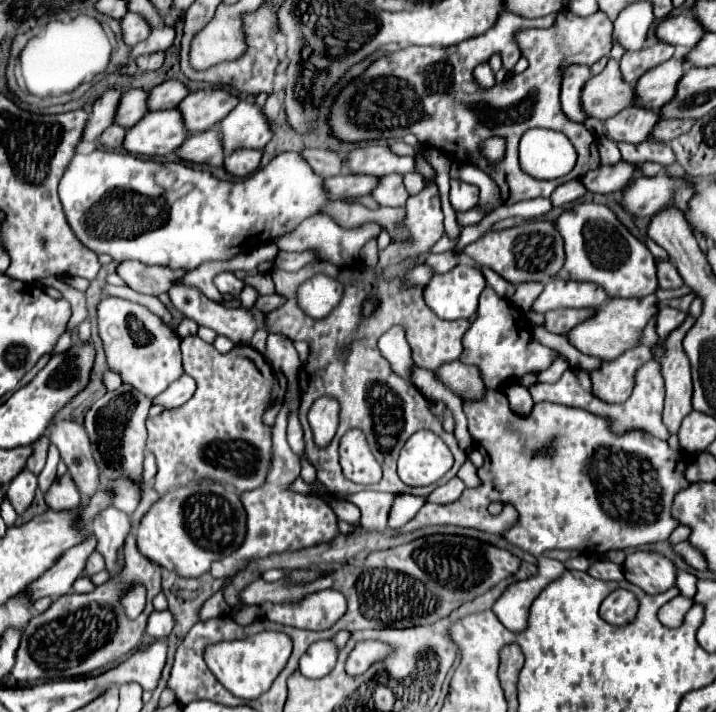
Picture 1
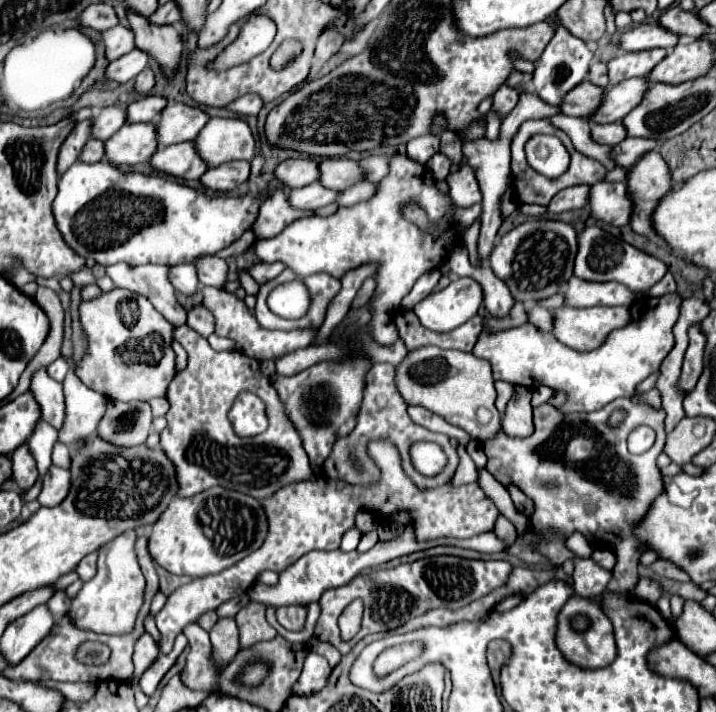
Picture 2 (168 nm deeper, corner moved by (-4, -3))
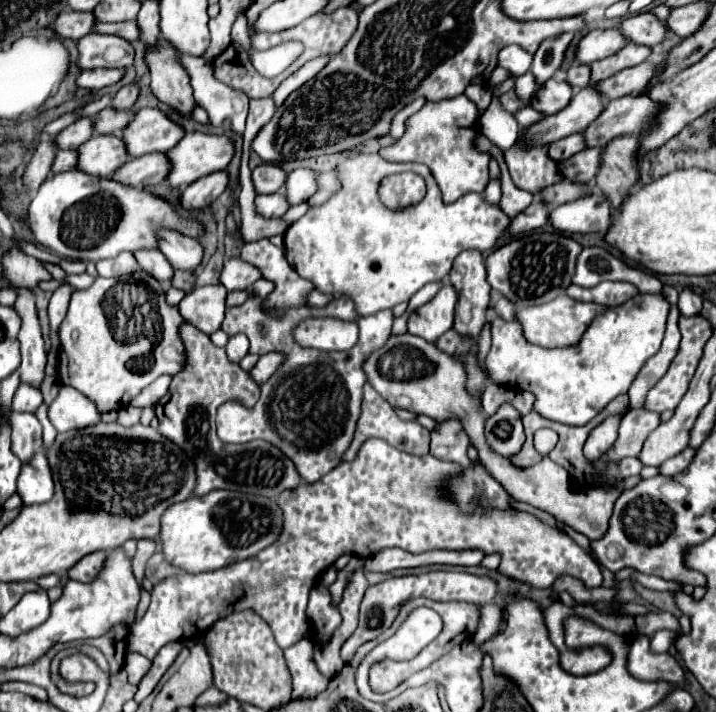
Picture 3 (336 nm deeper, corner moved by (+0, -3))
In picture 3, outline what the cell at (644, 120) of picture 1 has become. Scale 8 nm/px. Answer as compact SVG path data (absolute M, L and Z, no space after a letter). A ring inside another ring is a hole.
M574 133L570 137L564 137L564 139L558 139L554 143L550 143L548 147L548 157L554 159L554 161L560 161L560 159L566 159L566 157L572 157L574 153L582 151L586 145L582 145L582 133Z

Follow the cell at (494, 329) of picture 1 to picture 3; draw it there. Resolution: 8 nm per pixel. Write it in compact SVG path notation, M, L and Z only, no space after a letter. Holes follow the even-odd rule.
M638 293L630 301L618 307L608 307L606 313L596 315L576 345L556 349L530 345L522 337L516 321L504 321L494 315L490 319L492 347L486 355L488 377L496 385L532 391L536 397L534 411L550 421L586 425L614 397L628 391L642 361L660 349L668 309L670 305L662 295ZM548 351L560 351L560 361Z

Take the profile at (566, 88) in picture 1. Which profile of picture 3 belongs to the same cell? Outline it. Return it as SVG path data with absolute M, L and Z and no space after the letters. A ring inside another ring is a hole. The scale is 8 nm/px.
M564 33L556 39L544 39L540 43L530 67L538 85L543 85L560 69L560 63L565 59L570 41L572 41L572 33Z

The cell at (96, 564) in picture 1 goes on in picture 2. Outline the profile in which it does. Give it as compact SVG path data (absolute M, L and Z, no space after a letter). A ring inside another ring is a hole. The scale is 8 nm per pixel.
M90 553L90 555L86 555L80 563L78 563L78 567L76 567L76 571L78 571L78 575L80 575L80 579L82 581L90 581L92 577L94 577L94 573L96 573L96 553Z

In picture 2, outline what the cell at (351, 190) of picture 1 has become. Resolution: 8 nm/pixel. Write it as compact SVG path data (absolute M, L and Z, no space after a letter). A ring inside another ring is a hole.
M314 183L314 185L306 185L302 189L292 189L288 203L298 209L320 209L324 205L334 203L338 197L340 197L340 191Z

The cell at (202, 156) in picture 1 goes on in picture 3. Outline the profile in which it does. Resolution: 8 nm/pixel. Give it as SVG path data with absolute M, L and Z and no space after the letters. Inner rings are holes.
M152 153L152 155L130 159L114 173L112 179L136 189L146 189L146 187L164 183L166 171L170 169L164 159L166 159L164 153Z

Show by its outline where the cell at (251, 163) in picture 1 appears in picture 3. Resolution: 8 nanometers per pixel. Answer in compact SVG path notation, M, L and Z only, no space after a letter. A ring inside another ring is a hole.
M226 171L206 175L206 177L194 181L192 185L188 185L180 193L180 207L186 211L204 209L208 203L218 199L226 187L228 187L228 173Z

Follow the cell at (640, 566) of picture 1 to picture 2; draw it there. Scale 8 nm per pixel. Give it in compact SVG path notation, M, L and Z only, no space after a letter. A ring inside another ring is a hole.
M640 577L634 591L636 591L638 599L642 599L650 605L654 605L654 601L658 601L662 597L662 585L654 579L648 579L648 577Z

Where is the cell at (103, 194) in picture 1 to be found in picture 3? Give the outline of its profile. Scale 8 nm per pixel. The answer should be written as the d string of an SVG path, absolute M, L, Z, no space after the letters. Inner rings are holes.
M78 169L66 171L66 173L56 173L48 177L38 193L32 197L28 205L28 217L26 217L30 231L36 239L36 243L48 247L60 257L66 259L80 259L80 261L100 261L100 259L110 259L116 257L122 251L136 251L142 247L156 247L156 229L158 227L168 227L168 229L178 229L190 237L198 237L202 233L202 225L190 219L182 219L170 203L162 201L160 197L154 197L142 189L134 187L124 187L118 185L112 179L98 179L90 177L86 173L78 173Z

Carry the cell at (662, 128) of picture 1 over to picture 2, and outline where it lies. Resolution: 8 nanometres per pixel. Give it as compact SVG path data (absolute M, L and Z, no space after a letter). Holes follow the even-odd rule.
M628 137L626 141L612 147L612 155L614 155L618 167L632 167L634 161L638 161L640 157L644 157L650 151L656 151L656 147L658 147L656 139Z

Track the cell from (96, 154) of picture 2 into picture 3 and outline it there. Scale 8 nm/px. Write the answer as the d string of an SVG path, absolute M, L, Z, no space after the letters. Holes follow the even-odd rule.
M68 149L56 151L50 175L56 175L56 173L60 173L60 171L70 171L70 169L74 169L74 161L76 161L76 151L68 151Z

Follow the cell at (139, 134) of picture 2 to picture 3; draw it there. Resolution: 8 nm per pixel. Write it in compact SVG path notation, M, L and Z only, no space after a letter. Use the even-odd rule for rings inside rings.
M92 135L76 151L76 169L94 177L110 177L128 159L126 147L122 145L122 137L118 135Z

